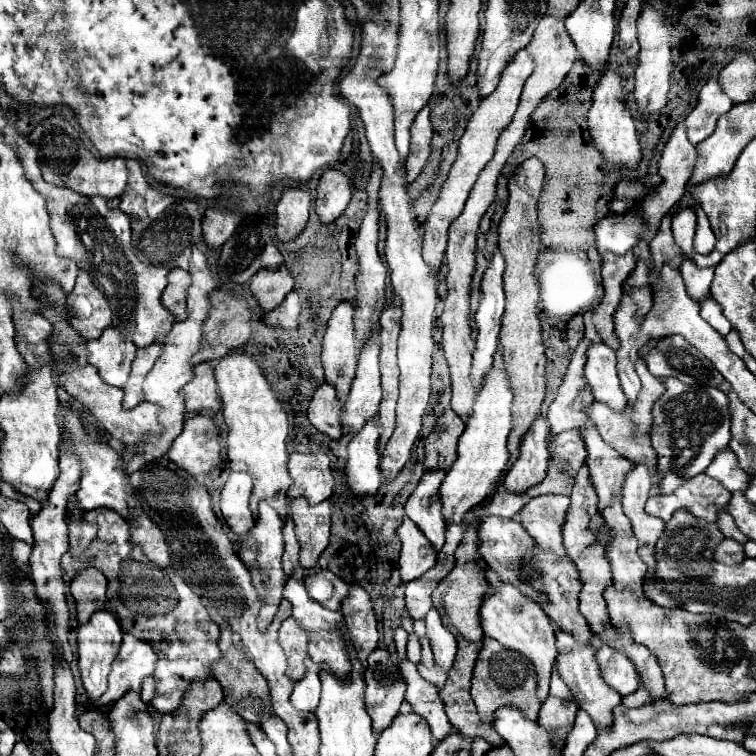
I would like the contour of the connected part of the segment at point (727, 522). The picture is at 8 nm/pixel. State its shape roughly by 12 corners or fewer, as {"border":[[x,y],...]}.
{"border":[[720,513],[718,527],[724,537],[746,543],[748,537],[728,513]]}

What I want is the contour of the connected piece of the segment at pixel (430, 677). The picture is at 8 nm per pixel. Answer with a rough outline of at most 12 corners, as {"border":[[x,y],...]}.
{"border":[[418,665],[420,675],[426,681],[432,681],[438,689],[444,687],[446,671],[438,665],[432,669]]}

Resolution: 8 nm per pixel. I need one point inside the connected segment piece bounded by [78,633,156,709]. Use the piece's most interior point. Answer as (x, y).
(135, 661)

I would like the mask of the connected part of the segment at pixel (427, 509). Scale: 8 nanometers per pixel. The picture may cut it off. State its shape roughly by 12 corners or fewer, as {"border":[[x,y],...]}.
{"border":[[430,469],[406,501],[406,515],[428,541],[444,545],[438,487],[446,469]]}

